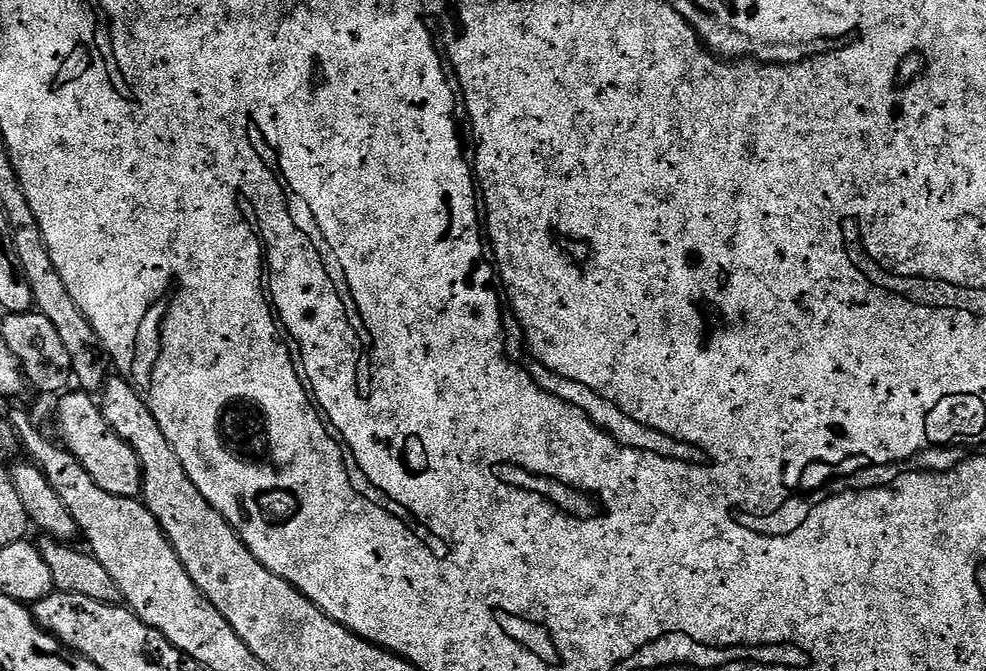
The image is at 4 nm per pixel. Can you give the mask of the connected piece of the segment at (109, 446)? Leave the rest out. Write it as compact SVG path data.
M68 390L59 397L60 405L56 408L56 424L60 427L59 439L65 448L106 490L106 494L118 494L122 498L137 499L144 490L144 471L138 454L106 422L104 409L96 404L91 395L83 390Z

